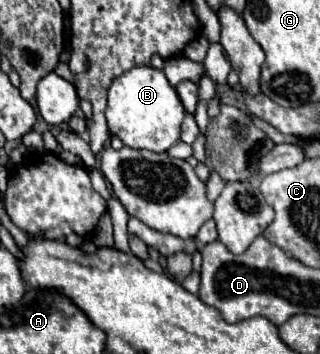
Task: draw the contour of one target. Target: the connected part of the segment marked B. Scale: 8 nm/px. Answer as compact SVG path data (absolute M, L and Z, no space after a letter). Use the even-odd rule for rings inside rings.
M152 66L132 68L116 78L108 90L108 128L128 148L166 152L170 146L180 142L180 124L184 120L184 112L186 110L182 108L176 90L168 84L164 72Z

